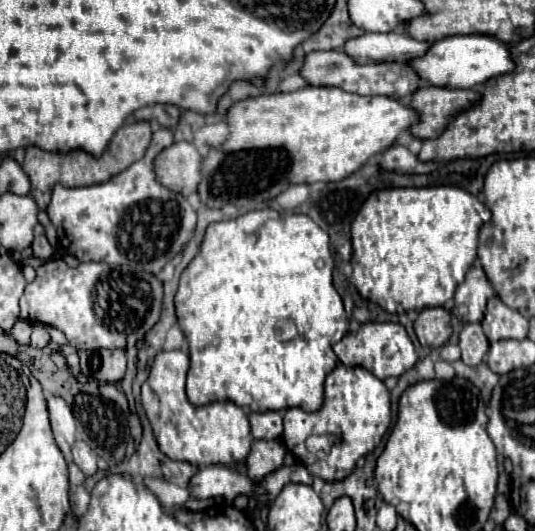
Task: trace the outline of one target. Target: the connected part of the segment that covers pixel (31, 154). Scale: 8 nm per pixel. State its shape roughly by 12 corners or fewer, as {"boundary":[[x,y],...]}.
{"boundary":[[148,121],[122,125],[98,159],[28,147],[22,167],[46,209],[56,183],[108,181],[144,155]]}

